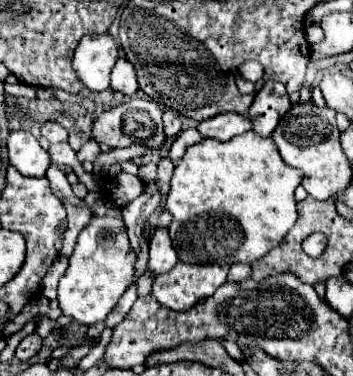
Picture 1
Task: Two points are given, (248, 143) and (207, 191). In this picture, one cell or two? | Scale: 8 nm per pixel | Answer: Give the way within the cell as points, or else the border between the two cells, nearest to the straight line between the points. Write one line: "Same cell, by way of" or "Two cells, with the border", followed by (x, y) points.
Same cell, by way of (208, 181)

